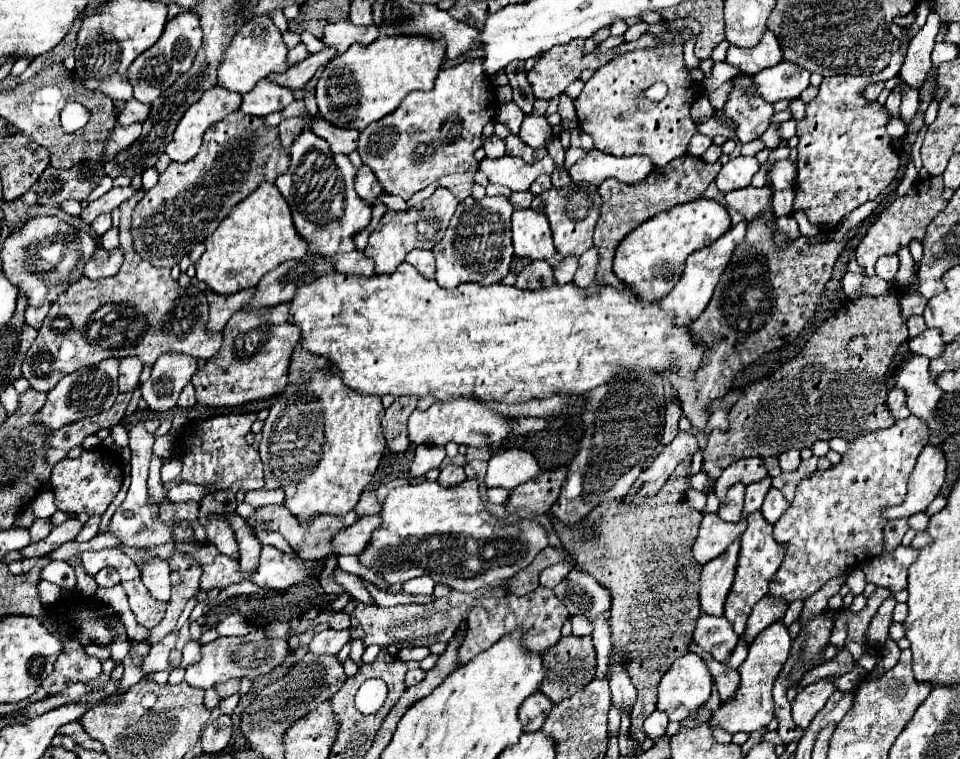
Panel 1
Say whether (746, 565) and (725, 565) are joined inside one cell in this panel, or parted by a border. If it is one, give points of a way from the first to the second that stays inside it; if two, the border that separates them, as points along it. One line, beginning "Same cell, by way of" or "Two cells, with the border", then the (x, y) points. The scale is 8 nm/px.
Two cells, with the border (724, 616), (724, 604), (726, 603), (727, 595), (729, 594), (729, 591), (731, 590), (734, 581), (737, 559), (740, 549), (740, 540)

